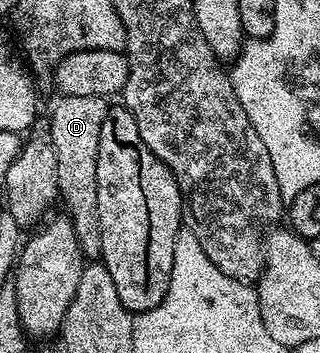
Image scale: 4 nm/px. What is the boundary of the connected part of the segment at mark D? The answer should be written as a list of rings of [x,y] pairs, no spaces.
[[[63,97],[51,113],[49,140],[57,155],[57,187],[66,216],[77,235],[84,258],[101,254],[101,219],[97,211],[97,151],[101,143],[101,127],[105,123],[108,102],[101,97]]]

